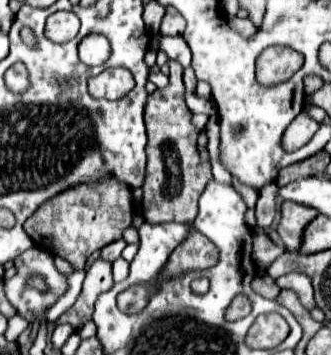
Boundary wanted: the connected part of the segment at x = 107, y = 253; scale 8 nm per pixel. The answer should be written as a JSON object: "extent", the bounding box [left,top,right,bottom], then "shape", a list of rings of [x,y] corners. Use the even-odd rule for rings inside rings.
{"extent":[100,239,126,261],"shape":[[[118,239],[118,241],[112,241],[110,245],[106,245],[102,251],[100,251],[100,257],[104,259],[104,261],[116,261],[118,257],[120,257],[120,253],[122,253],[122,249],[126,247],[126,241],[124,239]]]}

